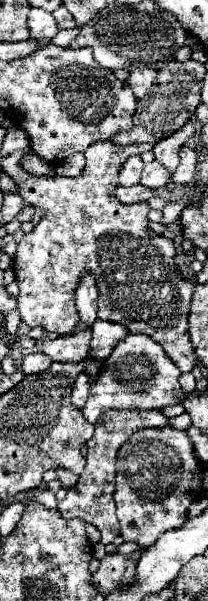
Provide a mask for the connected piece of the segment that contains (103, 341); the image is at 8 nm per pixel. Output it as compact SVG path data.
M97 318L97 322L93 322L91 332L93 332L91 346L99 346L99 348L93 348L93 356L97 360L109 358L109 354L113 352L113 346L117 346L117 342L121 342L121 338L125 338L129 334L129 330L125 330L125 326L117 324L117 322L105 322L99 318Z

